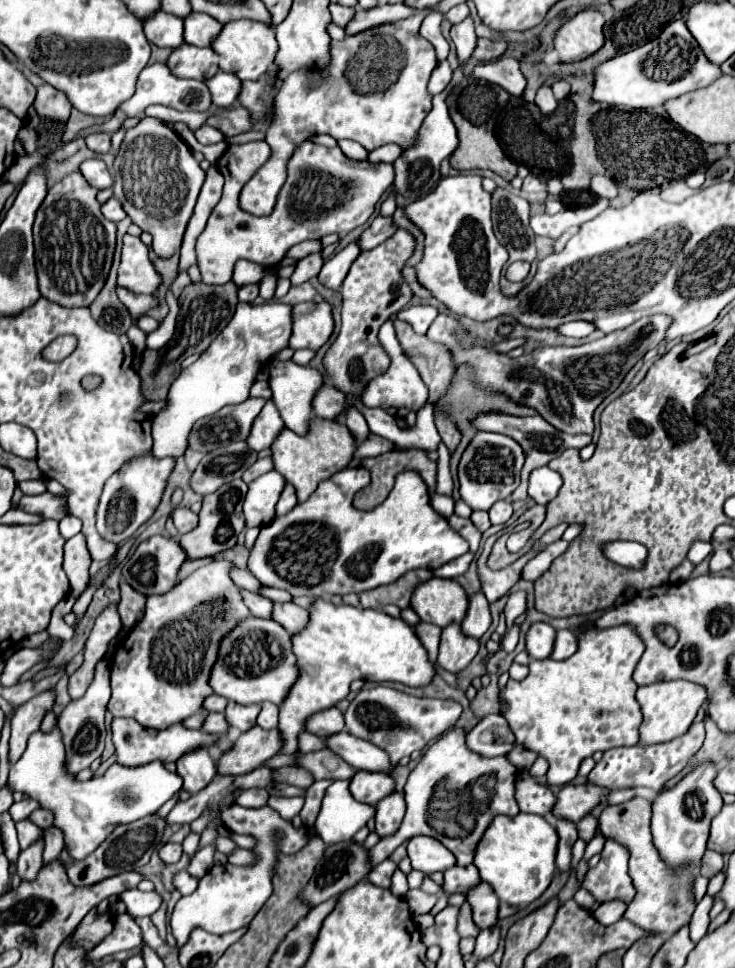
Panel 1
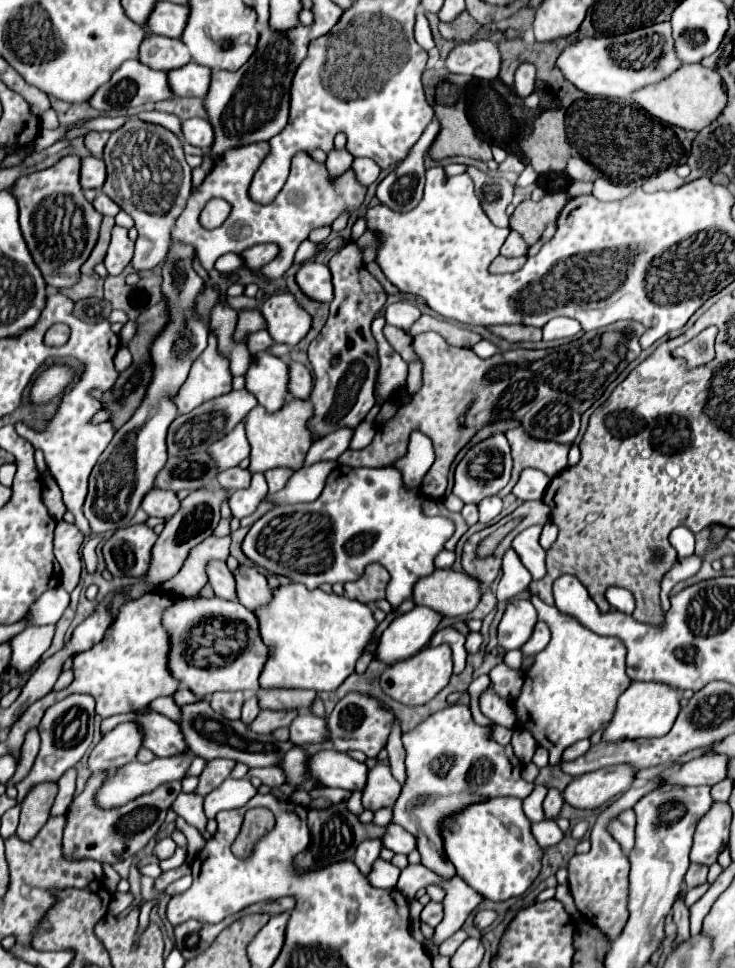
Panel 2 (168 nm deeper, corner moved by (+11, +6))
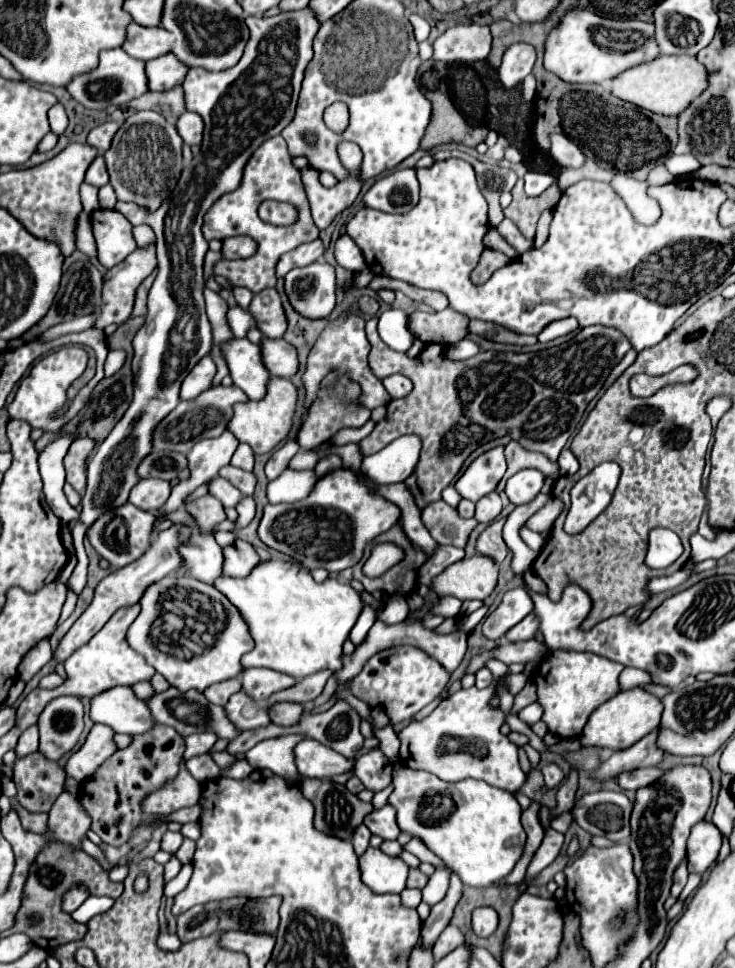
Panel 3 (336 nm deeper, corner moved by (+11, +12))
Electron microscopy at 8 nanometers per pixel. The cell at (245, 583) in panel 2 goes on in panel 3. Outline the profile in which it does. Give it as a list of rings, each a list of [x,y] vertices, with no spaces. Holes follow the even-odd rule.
[[[236,538],[232,546],[224,546],[224,574],[226,576],[248,576],[248,572],[252,572],[252,568],[260,562],[256,550],[252,548],[252,544]]]

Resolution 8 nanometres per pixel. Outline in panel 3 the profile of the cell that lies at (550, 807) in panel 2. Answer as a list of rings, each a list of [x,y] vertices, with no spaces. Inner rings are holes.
[[[546,764],[546,766],[542,768],[542,774],[544,774],[544,780],[546,780],[546,786],[548,786],[548,788],[556,788],[556,786],[560,786],[560,782],[564,780],[564,772],[562,772],[560,766],[556,766],[556,764]]]

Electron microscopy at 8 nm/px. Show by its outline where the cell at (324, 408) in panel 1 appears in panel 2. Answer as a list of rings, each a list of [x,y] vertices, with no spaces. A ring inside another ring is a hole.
[[[290,362],[290,394],[298,400],[308,400],[312,392],[312,376],[306,370],[306,366],[298,362]]]

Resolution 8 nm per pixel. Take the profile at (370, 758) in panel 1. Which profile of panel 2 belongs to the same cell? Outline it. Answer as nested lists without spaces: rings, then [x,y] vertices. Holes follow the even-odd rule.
[[[306,712],[306,714],[298,714],[298,718],[290,724],[290,740],[300,746],[320,744],[330,740],[330,730],[324,718]]]

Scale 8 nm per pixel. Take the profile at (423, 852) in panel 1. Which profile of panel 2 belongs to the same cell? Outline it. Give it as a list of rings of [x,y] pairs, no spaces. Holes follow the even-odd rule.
[[[386,826],[386,834],[382,838],[382,844],[386,848],[390,848],[392,852],[396,854],[404,854],[408,856],[410,852],[414,852],[418,848],[418,842],[416,842],[416,836],[408,834],[402,826]]]

